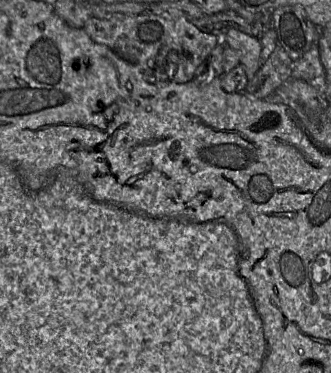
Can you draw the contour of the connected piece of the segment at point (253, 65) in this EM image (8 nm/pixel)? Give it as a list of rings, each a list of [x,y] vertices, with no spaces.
[[[229,29],[223,37],[223,43],[235,49],[240,55],[240,63],[243,65],[248,81],[250,81],[260,69],[261,43],[260,39],[245,34],[237,29]]]

